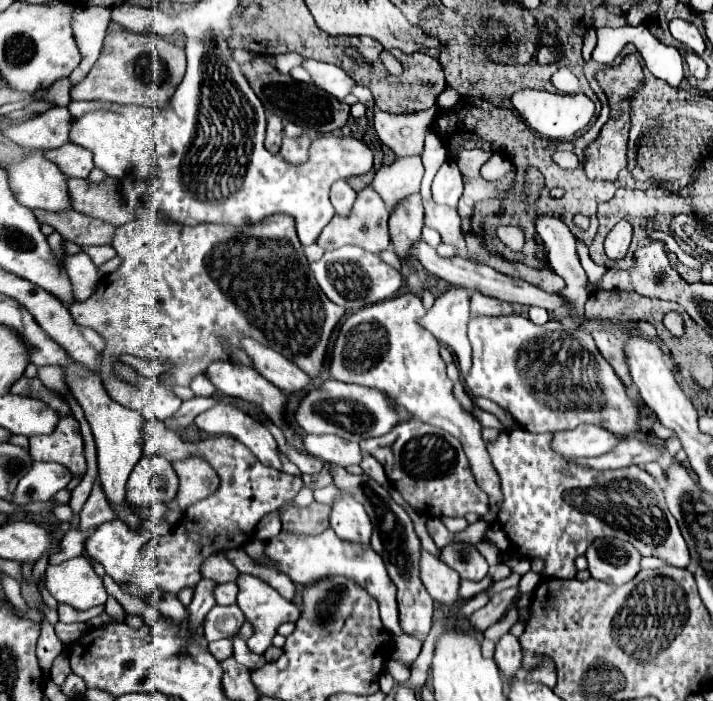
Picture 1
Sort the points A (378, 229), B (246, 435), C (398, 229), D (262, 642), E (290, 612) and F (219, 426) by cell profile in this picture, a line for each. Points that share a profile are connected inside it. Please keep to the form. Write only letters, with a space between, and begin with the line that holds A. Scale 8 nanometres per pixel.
A
B F
C
D E

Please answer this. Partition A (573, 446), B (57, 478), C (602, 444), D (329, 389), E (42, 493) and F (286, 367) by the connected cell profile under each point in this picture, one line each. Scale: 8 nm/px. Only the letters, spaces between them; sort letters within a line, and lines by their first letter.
A C
B E
D
F

